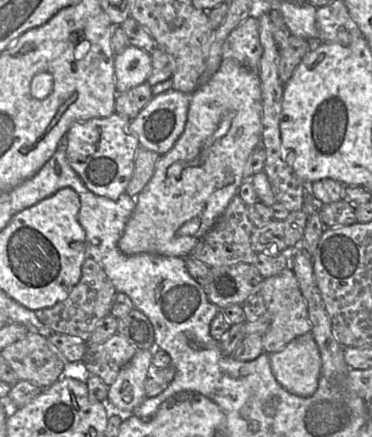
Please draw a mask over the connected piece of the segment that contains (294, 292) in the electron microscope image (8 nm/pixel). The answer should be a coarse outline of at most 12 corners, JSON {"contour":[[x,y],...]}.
{"contour":[[291,267],[264,278],[258,294],[271,317],[264,352],[311,332]]}

